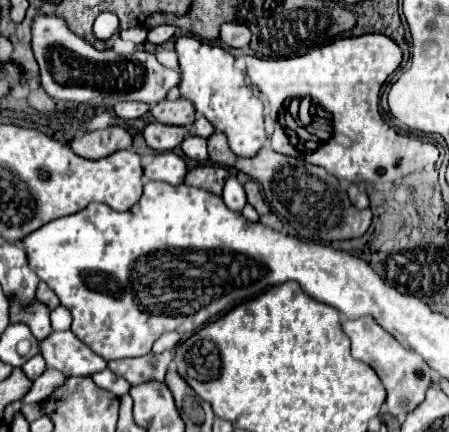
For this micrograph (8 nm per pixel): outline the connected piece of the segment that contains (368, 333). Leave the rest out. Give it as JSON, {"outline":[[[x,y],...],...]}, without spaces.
{"outline":[[[364,316],[358,320],[344,320],[342,328],[352,342],[352,356],[356,360],[372,366],[372,370],[380,376],[380,380],[388,392],[386,410],[392,416],[406,416],[412,410],[416,410],[416,406],[420,406],[420,402],[424,400],[426,390],[430,388],[428,364],[420,356],[412,354],[412,350],[406,350],[404,346],[400,346],[400,342],[396,342],[396,338],[392,338],[392,334],[384,332],[376,322],[372,322],[372,318]]]}

